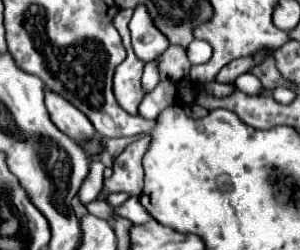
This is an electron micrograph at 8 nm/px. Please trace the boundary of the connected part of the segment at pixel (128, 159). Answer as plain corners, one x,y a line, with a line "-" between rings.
150,137
138,139
122,151
122,155
114,163
114,175
104,181
104,187
98,199
106,199
108,193
118,193
118,191
124,191
132,197
138,197
142,193
142,177
144,177
142,157
146,153
148,141

